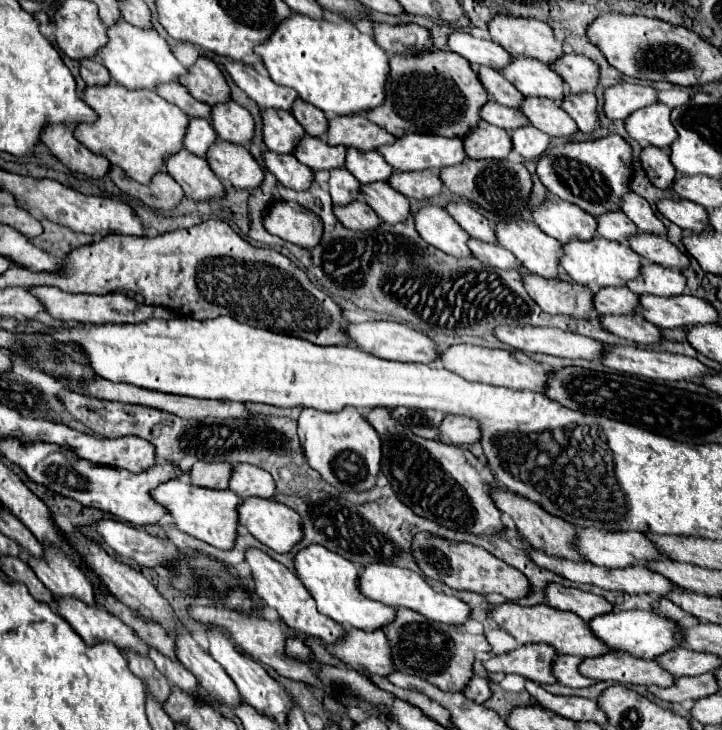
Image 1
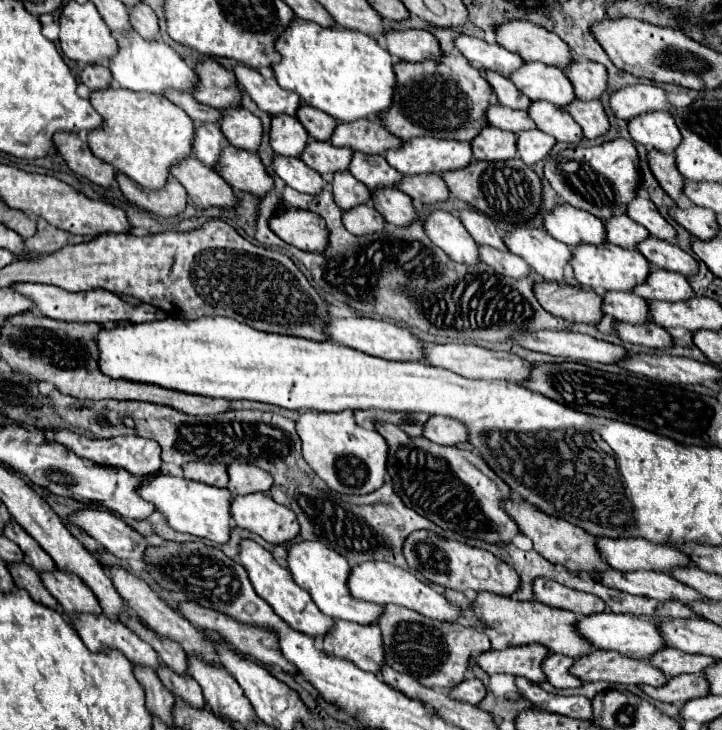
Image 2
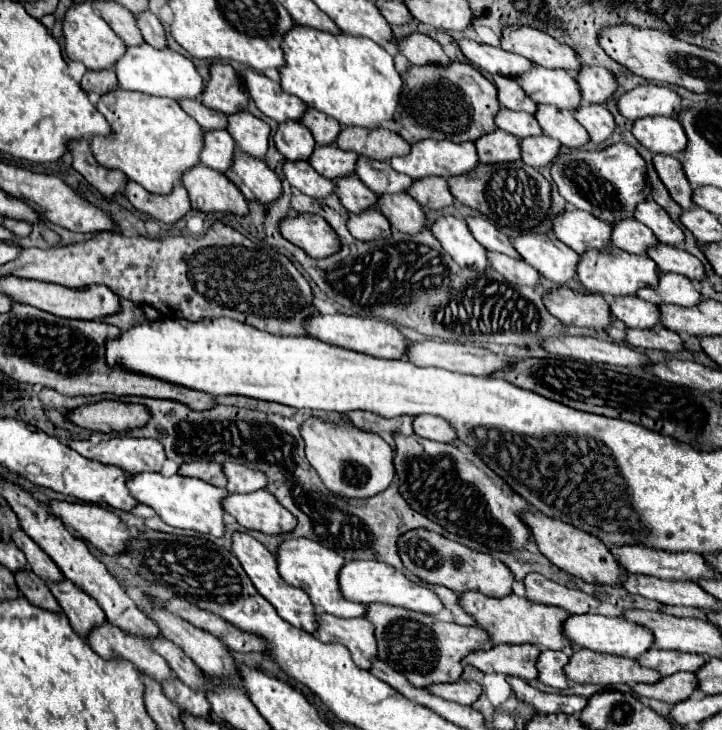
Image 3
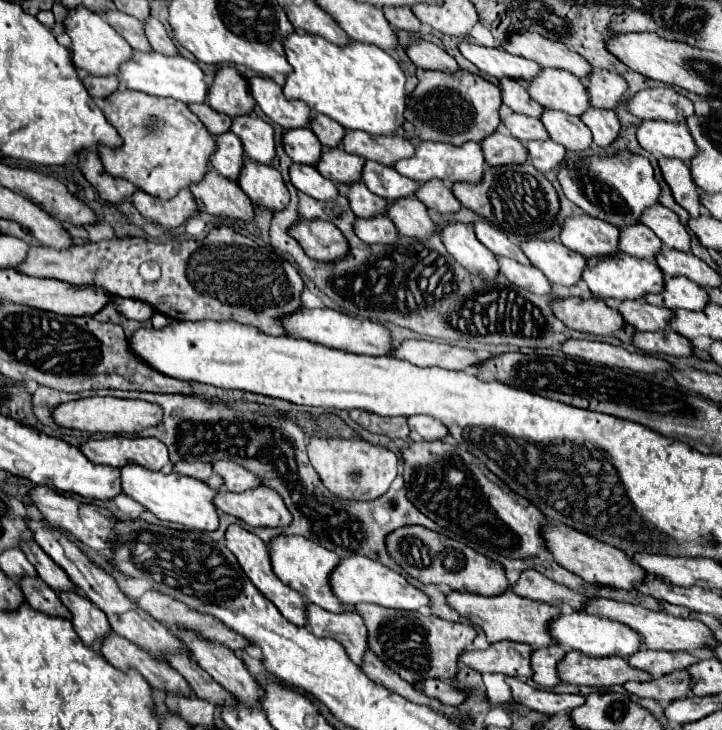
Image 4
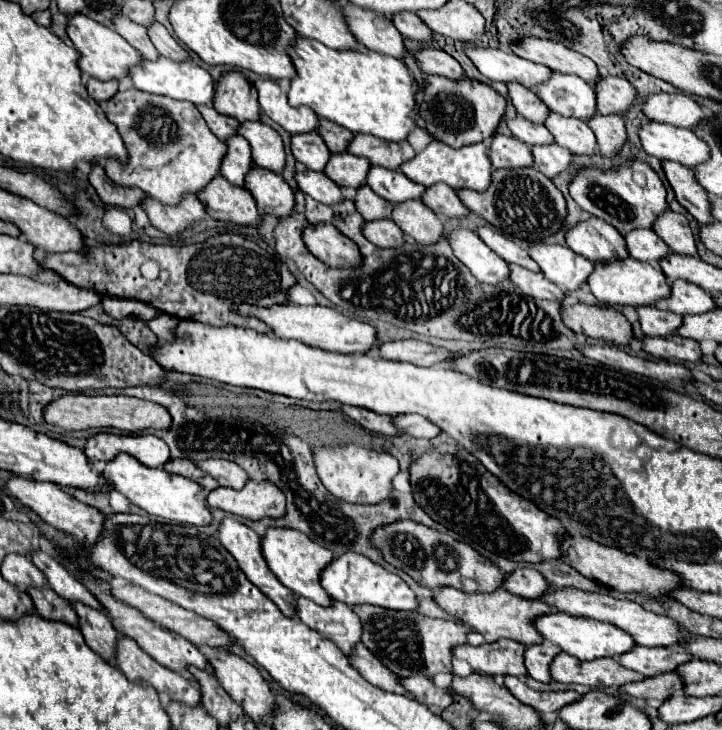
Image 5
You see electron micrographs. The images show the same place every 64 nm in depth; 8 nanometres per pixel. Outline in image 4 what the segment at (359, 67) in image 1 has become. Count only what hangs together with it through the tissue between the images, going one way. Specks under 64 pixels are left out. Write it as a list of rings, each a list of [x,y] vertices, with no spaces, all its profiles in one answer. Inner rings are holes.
[[[292,32],[284,40],[284,50],[292,66],[292,72],[286,76],[286,84],[282,86],[286,98],[306,102],[312,110],[330,116],[346,130],[364,130],[368,134],[398,132],[398,122],[406,110],[406,76],[388,52],[374,44],[354,40],[336,46],[308,32]]]

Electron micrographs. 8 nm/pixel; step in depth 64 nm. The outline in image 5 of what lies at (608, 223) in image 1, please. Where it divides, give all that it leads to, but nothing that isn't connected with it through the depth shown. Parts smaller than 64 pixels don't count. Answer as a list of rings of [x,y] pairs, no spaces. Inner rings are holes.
[[[638,228],[636,232],[628,232],[628,236],[624,238],[626,238],[628,254],[642,262],[658,264],[670,252],[664,240],[660,240],[660,236],[656,236],[654,230],[648,230],[648,228]]]

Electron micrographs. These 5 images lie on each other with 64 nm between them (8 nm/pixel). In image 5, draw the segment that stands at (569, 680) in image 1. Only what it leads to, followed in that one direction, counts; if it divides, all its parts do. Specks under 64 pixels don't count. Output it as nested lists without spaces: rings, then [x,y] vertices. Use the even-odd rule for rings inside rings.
[[[548,640],[544,644],[536,644],[536,646],[528,646],[526,648],[526,668],[528,674],[538,680],[538,682],[552,682],[550,676],[550,662],[560,654],[560,648],[556,648],[556,644],[548,644]]]

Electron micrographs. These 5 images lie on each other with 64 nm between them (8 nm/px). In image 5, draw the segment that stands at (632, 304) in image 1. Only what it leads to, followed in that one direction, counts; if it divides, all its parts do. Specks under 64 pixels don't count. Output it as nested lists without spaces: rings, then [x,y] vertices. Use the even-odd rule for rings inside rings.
[[[656,306],[634,308],[634,310],[638,314],[640,328],[646,336],[670,336],[682,324],[682,316],[676,316],[674,312],[658,310]]]

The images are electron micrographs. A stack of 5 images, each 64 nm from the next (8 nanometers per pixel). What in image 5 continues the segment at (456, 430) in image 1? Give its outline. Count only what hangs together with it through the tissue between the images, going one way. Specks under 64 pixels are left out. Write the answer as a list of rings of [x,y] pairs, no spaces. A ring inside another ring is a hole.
[[[420,414],[396,416],[394,424],[398,428],[402,428],[404,434],[410,434],[414,438],[434,438],[434,436],[438,436],[442,432],[440,428],[436,428],[436,424],[432,424],[428,418],[420,416]]]

